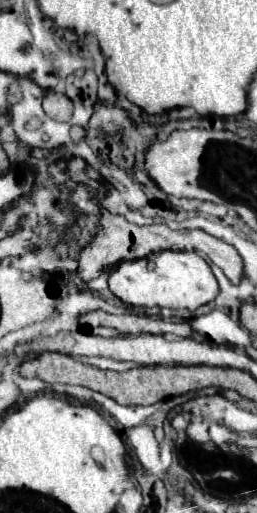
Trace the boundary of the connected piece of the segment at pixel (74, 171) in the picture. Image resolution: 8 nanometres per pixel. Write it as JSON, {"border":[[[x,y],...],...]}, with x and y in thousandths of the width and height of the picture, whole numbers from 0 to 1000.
{"border":[[[261,308],[253,316],[268,320],[268,339],[276,339],[276,347],[284,347],[284,351],[315,351],[323,327],[339,324],[331,312],[315,312],[315,308]]]}

